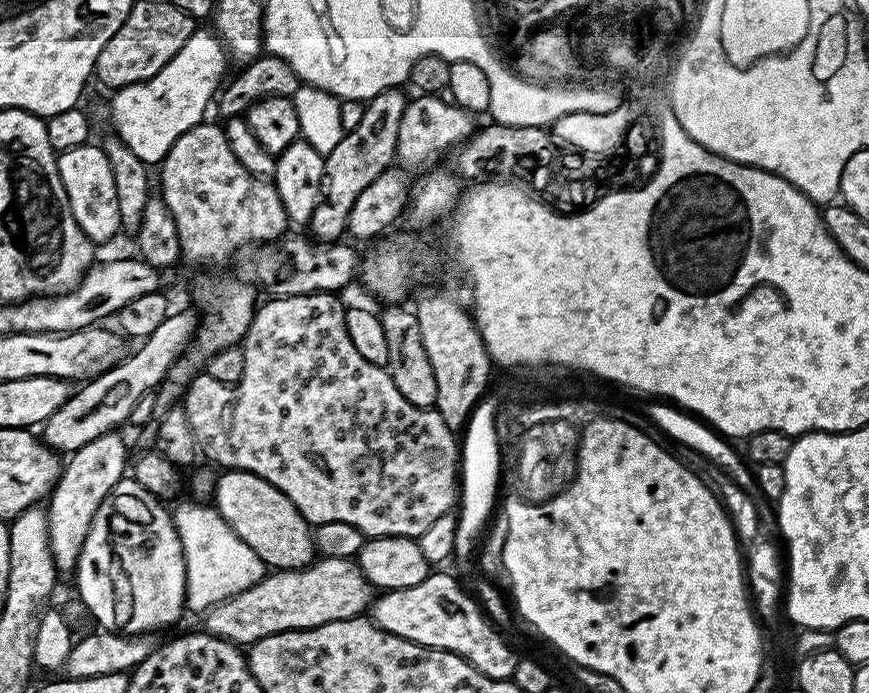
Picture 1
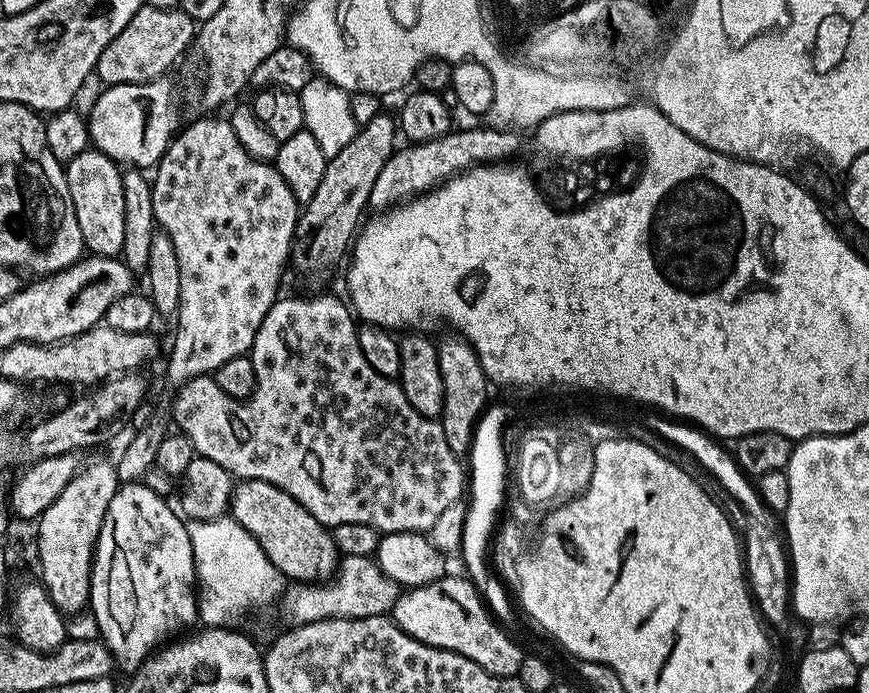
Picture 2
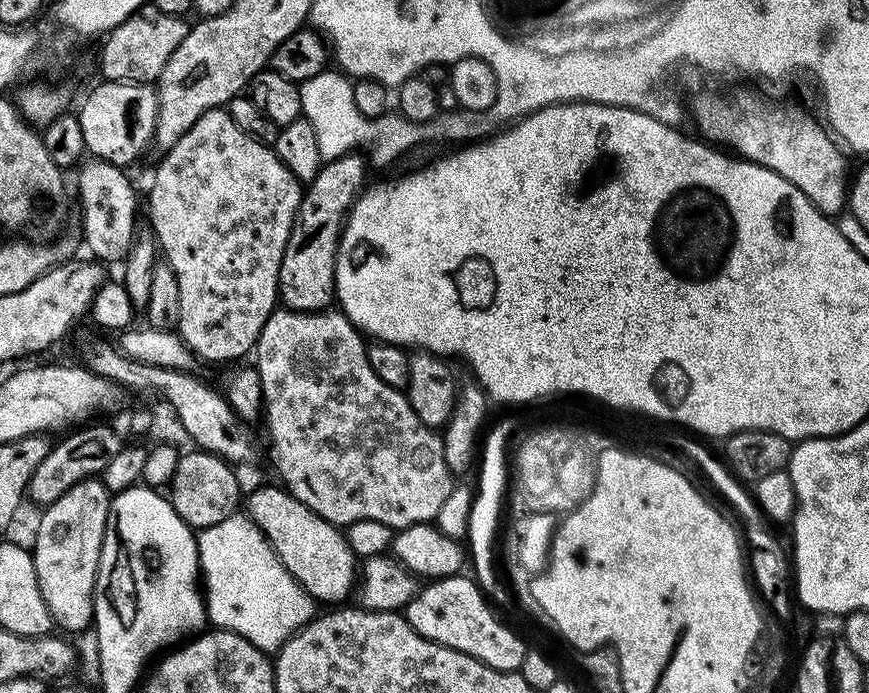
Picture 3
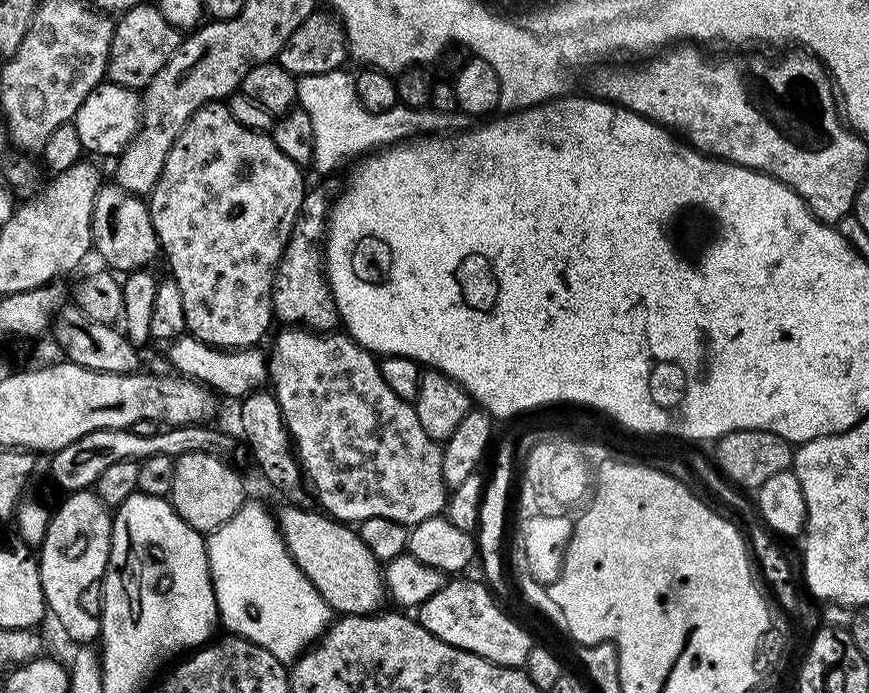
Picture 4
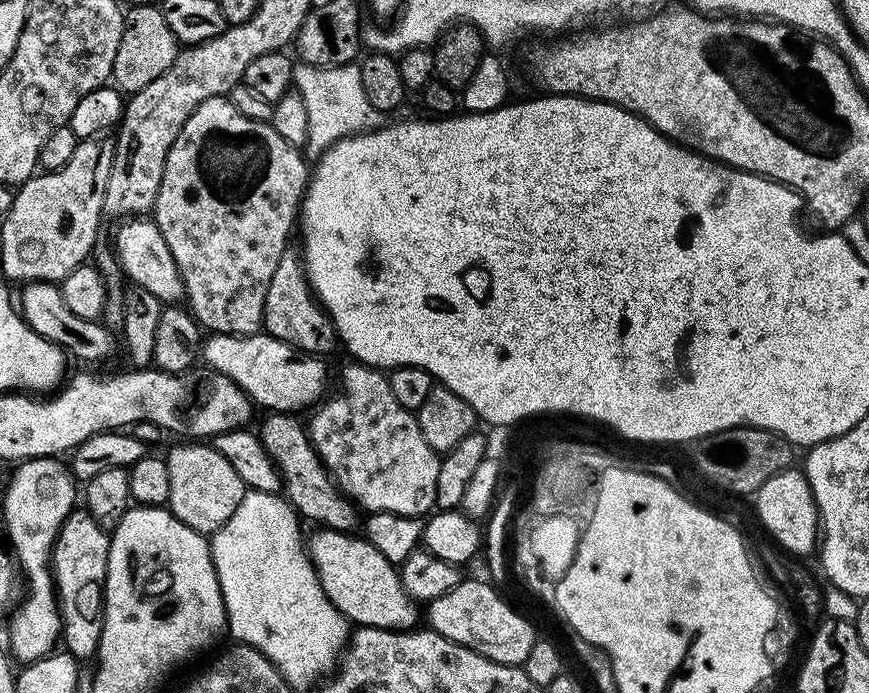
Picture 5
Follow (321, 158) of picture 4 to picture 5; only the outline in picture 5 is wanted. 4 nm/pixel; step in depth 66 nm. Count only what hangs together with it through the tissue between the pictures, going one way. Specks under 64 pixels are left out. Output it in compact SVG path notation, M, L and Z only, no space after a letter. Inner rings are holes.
M300 62L293 67L292 81L295 91L302 94L310 119L310 134L304 146L305 159L310 162L319 160L324 151L342 137L369 131L379 121L379 113L367 101L360 67L355 63L341 64L338 67L318 67Z

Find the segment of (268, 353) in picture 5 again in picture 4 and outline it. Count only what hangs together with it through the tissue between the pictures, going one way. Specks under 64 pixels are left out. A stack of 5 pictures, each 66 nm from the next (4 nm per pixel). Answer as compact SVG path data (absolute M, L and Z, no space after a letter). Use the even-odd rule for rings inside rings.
M185 334L171 341L167 348L168 360L176 367L173 369L179 375L187 376L189 380L199 380L201 384L208 385L221 397L243 398L248 393L259 389L269 379L269 361L265 353L260 353L259 347L225 350L210 346L201 340L195 340L191 334Z

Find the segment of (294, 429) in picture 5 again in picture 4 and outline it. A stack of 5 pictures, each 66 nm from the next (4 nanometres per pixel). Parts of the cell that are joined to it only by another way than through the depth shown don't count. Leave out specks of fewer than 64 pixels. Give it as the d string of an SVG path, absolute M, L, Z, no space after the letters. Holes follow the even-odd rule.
M256 389L241 399L239 404L241 404L240 426L242 432L265 480L287 499L285 501L289 505L305 507L309 503L310 492L306 487L303 469L296 458L292 438L281 416L278 401L271 391L266 392L265 390L267 389Z

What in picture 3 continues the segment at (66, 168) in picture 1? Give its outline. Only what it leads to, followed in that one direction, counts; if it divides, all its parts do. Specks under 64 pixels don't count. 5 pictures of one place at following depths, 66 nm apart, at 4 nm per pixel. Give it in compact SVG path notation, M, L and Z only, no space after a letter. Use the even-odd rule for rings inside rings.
M97 159L88 163L79 169L80 177L76 180L77 186L80 187L80 220L84 223L84 244L93 252L91 255L97 261L123 261L138 227L136 192L124 173L127 171L121 165L108 164Z

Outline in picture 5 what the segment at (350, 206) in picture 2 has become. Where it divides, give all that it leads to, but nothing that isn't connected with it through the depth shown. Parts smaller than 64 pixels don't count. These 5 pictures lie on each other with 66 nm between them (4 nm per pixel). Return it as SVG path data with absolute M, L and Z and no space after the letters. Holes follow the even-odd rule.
M284 251L278 267L270 277L270 286L266 289L266 306L262 306L263 331L286 342L292 348L297 348L299 352L328 358L328 355L340 344L336 324L312 290L308 273L304 271L301 253L292 251Z

